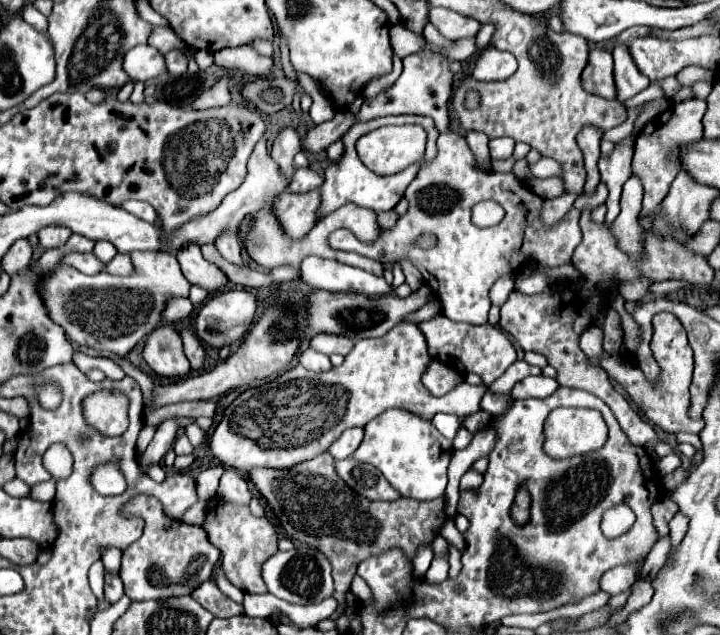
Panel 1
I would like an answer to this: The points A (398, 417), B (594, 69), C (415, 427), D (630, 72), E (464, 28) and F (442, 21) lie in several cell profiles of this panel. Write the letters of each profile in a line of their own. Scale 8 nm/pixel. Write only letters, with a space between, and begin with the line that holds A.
A C
B
D
E F

